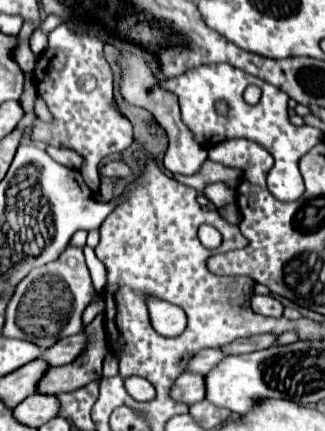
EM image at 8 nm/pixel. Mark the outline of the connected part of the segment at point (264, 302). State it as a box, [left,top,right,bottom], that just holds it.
[252,296,284,318]

